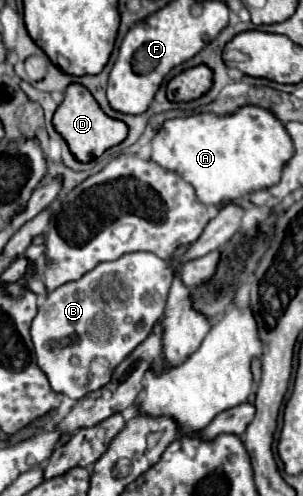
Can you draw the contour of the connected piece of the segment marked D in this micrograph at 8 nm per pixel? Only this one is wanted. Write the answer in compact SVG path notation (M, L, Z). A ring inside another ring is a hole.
M70 85L64 93L64 101L60 103L60 107L54 113L52 119L54 129L64 137L64 141L68 143L70 153L76 157L76 161L80 163L88 163L96 157L100 157L106 149L122 143L126 139L128 127L122 121L110 119L100 105L96 103L96 99L90 95L90 91L82 85Z

